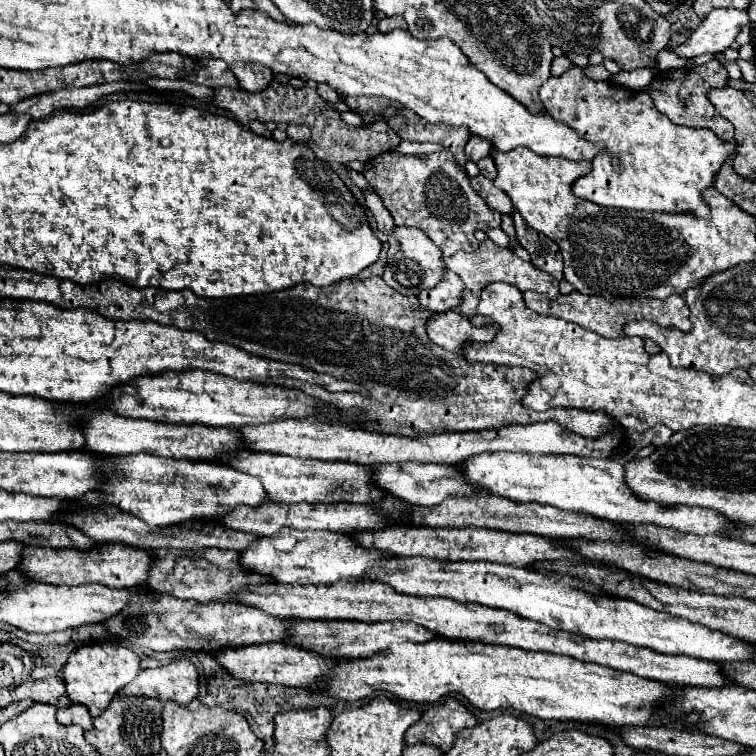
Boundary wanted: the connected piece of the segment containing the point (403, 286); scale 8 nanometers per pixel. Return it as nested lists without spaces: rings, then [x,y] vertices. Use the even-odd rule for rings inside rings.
[[[394,227],[394,235],[400,241],[400,251],[396,253],[396,261],[386,265],[382,279],[402,295],[418,295],[424,289],[436,287],[446,275],[442,251],[436,247],[436,243],[422,229],[414,227]]]

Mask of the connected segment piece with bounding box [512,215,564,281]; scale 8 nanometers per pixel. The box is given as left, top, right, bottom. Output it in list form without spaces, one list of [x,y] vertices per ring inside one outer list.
[[[512,215],[512,219],[514,219],[518,243],[530,253],[530,263],[536,269],[542,269],[542,271],[550,273],[552,277],[556,277],[558,281],[562,281],[564,279],[562,253],[560,253],[558,245],[554,241],[550,241],[546,235],[540,235],[532,227],[528,227],[524,223],[524,219],[520,219],[520,215]]]

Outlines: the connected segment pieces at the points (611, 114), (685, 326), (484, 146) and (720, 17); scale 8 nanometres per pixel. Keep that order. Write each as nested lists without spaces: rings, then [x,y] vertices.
[[[572,67],[560,77],[550,77],[540,87],[540,101],[546,111],[556,119],[570,125],[586,141],[604,143],[606,149],[620,161],[622,173],[616,173],[608,155],[598,155],[592,161],[592,171],[578,179],[572,191],[592,203],[604,207],[636,209],[636,211],[656,211],[656,213],[692,213],[696,217],[708,219],[708,203],[704,203],[702,193],[714,185],[716,173],[722,163],[736,153],[736,141],[722,141],[708,129],[688,129],[674,125],[666,115],[656,111],[652,97],[646,95],[622,95],[614,93],[614,85],[608,81],[592,81],[584,75],[582,67]]]
[[[526,291],[524,301],[526,301],[528,309],[532,309],[540,315],[552,315],[552,317],[560,317],[564,321],[572,321],[580,327],[600,333],[602,337],[612,337],[612,339],[624,337],[624,325],[628,321],[636,321],[636,319],[648,319],[648,321],[658,323],[660,327],[674,327],[684,333],[688,333],[692,327],[692,323],[688,319],[688,315],[690,315],[688,305],[680,295],[670,295],[666,301],[660,301],[660,299],[604,299],[598,295],[582,295],[582,293],[574,291],[570,295],[558,295],[558,299],[548,299],[540,293]]]
[[[470,137],[470,141],[466,143],[466,157],[474,163],[478,163],[482,157],[488,157],[490,155],[490,149],[492,145],[480,137]]]
[[[716,9],[712,11],[700,27],[690,35],[690,39],[674,49],[678,57],[694,59],[702,53],[726,51],[742,27],[746,27],[748,13],[740,9]]]

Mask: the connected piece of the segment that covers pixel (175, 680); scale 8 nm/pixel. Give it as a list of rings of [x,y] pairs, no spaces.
[[[178,659],[178,661],[172,661],[172,663],[156,667],[156,669],[144,669],[130,685],[120,689],[120,695],[174,701],[180,707],[186,707],[198,695],[198,669],[186,659]]]

